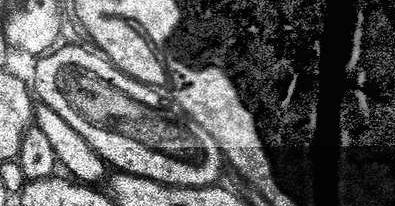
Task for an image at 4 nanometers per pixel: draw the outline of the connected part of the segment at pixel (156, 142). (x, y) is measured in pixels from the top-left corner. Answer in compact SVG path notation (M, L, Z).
M68 45L41 56L36 65L34 93L50 111L58 111L98 155L108 162L113 170L138 175L142 179L154 179L154 183L173 185L179 189L201 189L221 184L226 162L220 144L202 127L193 121L182 119L179 112L171 113L164 106L160 93L146 83L124 74L95 48L83 49L80 45Z

